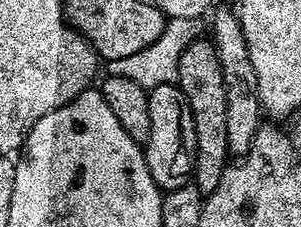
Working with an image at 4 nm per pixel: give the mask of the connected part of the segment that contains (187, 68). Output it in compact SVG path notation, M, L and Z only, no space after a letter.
M211 37L194 39L178 62L177 83L184 98L190 104L196 137L196 159L192 165L191 181L207 196L218 188L218 180L230 161L226 144L226 80L222 80L222 64L218 64L218 52Z

